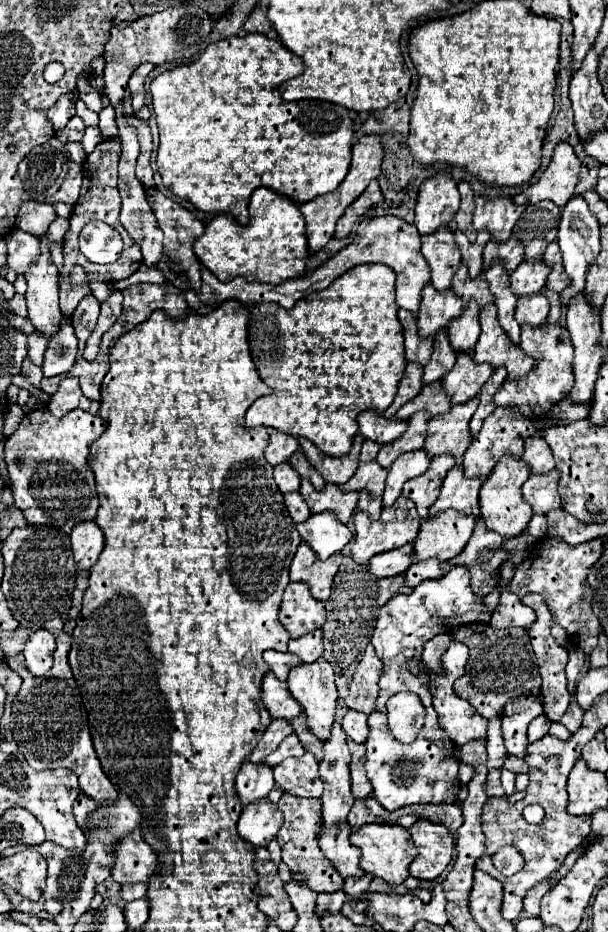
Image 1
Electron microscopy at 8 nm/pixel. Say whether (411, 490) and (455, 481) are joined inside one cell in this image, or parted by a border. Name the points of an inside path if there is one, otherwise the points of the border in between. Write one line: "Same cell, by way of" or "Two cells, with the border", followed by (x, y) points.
Two cells, with the border (429, 517), (428, 508), (438, 498), (445, 475), (455, 465)

